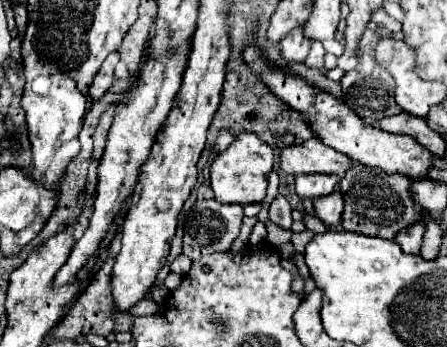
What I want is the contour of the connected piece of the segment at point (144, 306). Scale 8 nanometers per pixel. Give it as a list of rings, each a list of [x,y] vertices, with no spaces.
[[[141,300],[132,309],[131,314],[134,317],[153,315],[157,311],[158,305],[154,301]]]

